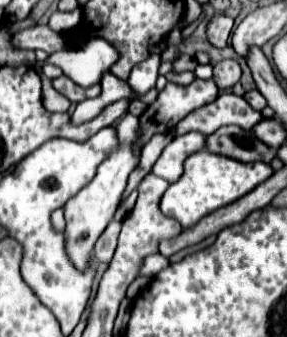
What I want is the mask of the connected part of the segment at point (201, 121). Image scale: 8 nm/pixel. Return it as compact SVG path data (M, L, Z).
M221 93L213 103L191 111L185 119L181 119L175 127L175 135L185 135L189 131L211 135L225 125L237 125L249 131L261 119L261 113L255 111L249 103L245 103L243 97L237 97L235 93Z

